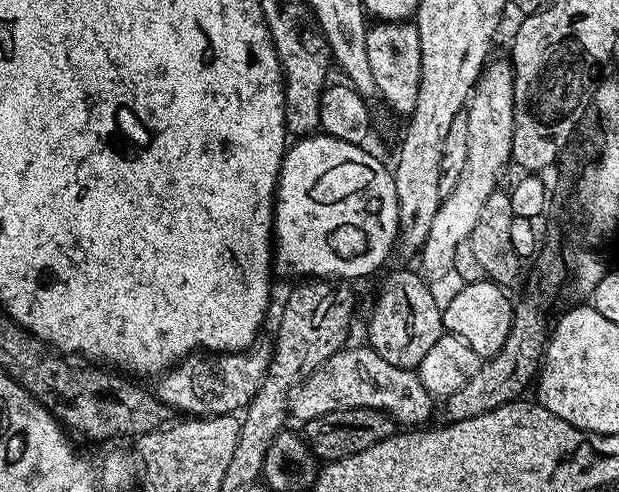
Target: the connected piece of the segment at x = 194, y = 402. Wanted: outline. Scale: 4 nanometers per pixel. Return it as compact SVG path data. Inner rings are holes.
M258 340L246 350L240 350L236 354L222 354L219 352L197 352L188 354L183 360L176 363L170 370L164 371L155 379L155 398L162 404L166 404L173 412L179 412L184 416L215 416L217 414L235 415L243 411L254 400L262 380L268 375L268 365L272 363L271 345Z

